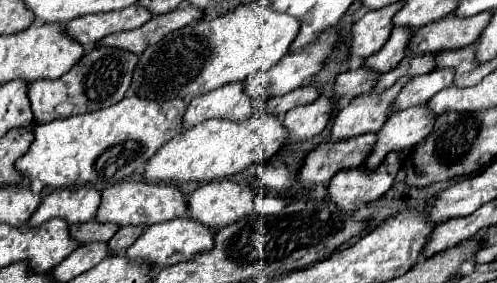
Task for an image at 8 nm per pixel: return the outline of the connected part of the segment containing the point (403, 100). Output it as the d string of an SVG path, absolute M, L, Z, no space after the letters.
M434 69L432 73L410 79L408 85L398 93L398 97L392 105L392 111L404 111L408 107L428 103L428 99L432 99L432 95L436 95L438 91L452 85L452 77L454 75L448 69Z

